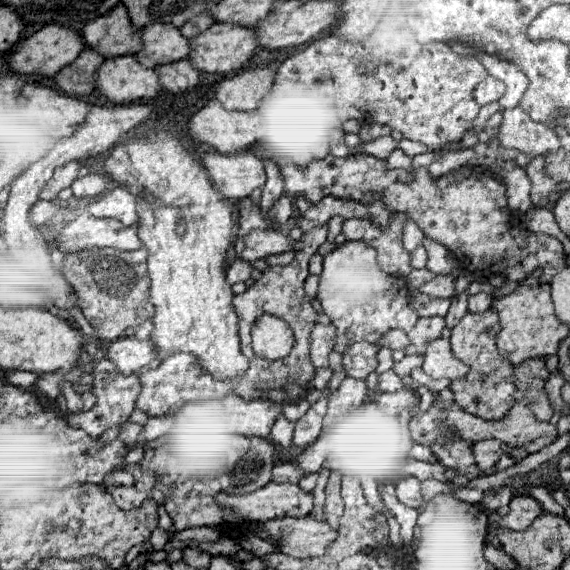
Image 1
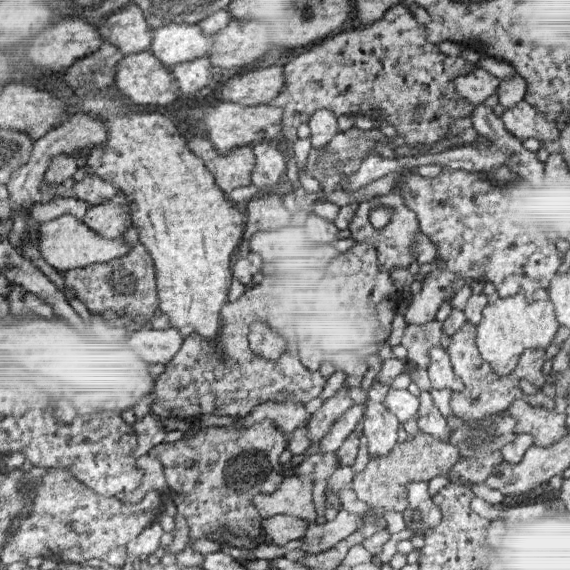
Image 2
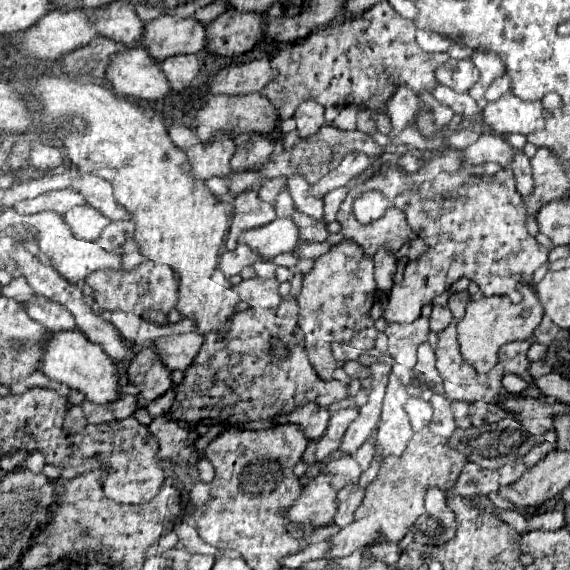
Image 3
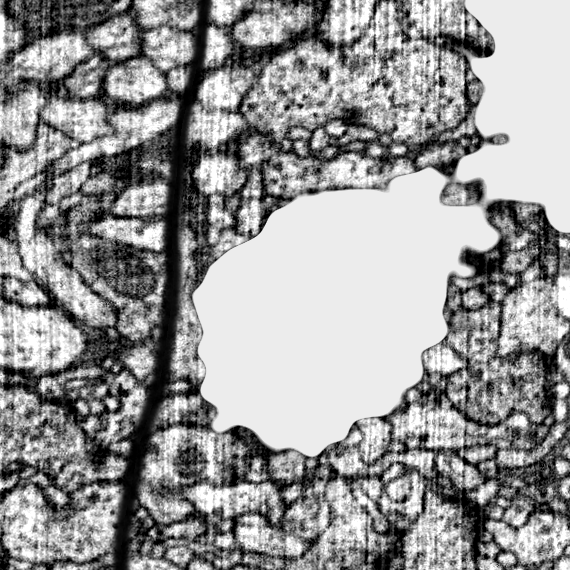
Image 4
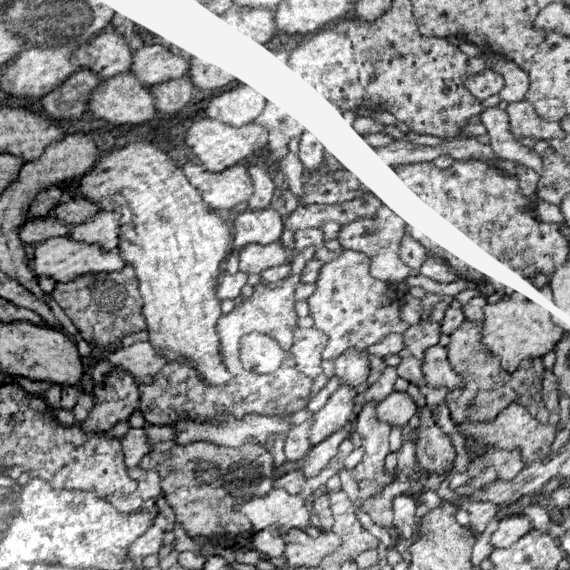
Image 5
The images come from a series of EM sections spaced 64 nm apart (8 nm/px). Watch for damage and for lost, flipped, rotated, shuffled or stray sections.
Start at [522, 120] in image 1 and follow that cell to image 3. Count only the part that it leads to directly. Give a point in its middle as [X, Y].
[510, 115]

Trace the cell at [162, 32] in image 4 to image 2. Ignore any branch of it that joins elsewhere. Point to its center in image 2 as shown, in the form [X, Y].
[176, 44]

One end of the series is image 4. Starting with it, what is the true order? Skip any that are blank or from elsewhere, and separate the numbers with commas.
4, 1, 5, 2, 3

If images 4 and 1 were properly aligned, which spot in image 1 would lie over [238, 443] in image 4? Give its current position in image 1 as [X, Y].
[256, 445]

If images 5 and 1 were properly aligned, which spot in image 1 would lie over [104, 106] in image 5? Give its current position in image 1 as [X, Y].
[119, 84]

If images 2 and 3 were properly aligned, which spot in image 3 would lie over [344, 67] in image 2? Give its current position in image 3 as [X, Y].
[329, 61]

